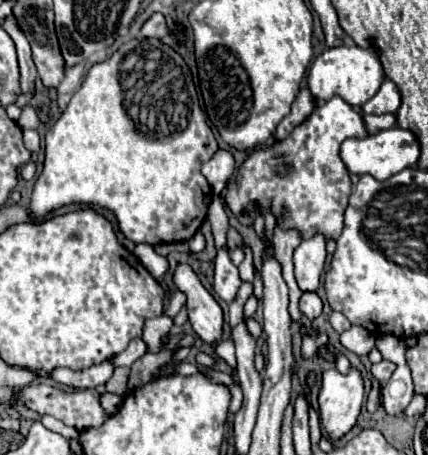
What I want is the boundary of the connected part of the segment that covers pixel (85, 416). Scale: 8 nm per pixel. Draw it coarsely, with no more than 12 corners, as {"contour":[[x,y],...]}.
{"contour":[[44,382],[20,400],[76,430],[102,426],[98,390],[64,392]]}

